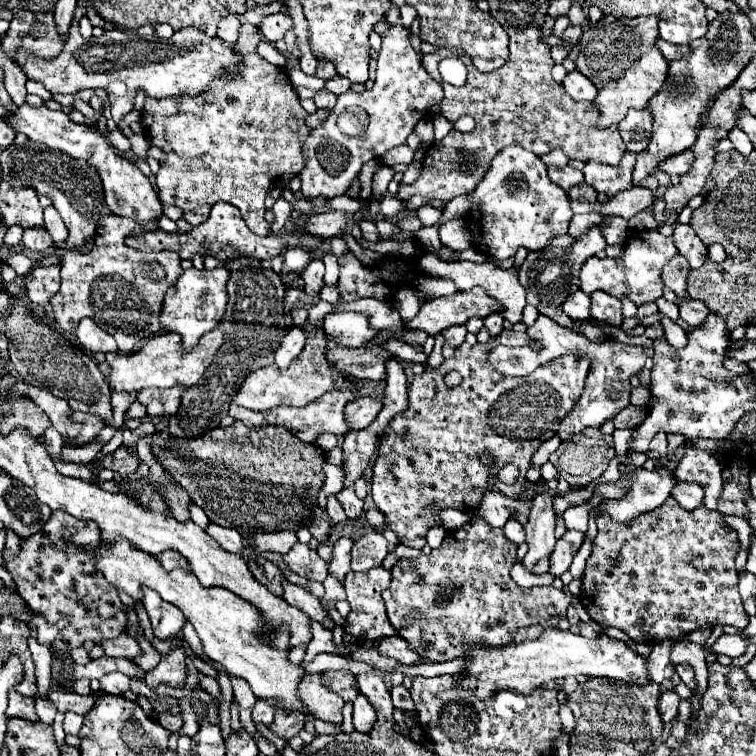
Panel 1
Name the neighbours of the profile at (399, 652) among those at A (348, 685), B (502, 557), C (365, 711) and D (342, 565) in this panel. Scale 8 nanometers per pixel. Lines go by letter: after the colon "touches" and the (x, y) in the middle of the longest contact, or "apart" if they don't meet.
A: apart
B: touches (410, 646)
C: apart
D: apart

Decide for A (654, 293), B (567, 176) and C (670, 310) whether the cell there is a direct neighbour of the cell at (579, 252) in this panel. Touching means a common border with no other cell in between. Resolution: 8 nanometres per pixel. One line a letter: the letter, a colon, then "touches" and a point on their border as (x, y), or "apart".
A: touches (580, 270)
B: apart
C: apart

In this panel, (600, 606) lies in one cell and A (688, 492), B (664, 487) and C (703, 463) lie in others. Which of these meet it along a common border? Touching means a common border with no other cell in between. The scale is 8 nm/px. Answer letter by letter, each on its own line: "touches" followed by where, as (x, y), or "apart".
A: touches (684, 508)
B: touches (635, 517)
C: touches (709, 508)

